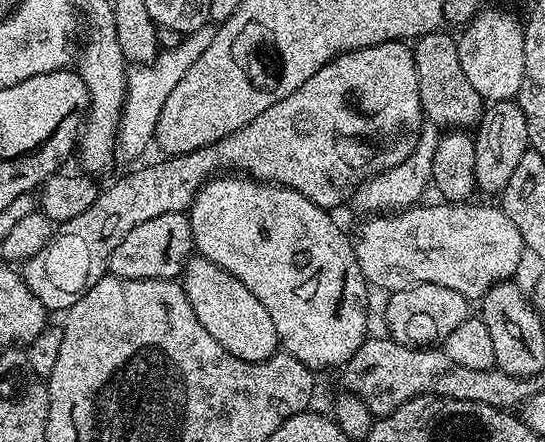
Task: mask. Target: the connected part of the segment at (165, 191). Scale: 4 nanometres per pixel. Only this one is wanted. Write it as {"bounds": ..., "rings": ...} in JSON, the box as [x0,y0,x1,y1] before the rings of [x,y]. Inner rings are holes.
{"bounds":[23,42,423,312],"rings":[[[384,42],[383,44],[375,44],[371,48],[348,50],[347,53],[334,58],[333,61],[326,64],[323,68],[319,68],[319,72],[315,72],[315,76],[311,76],[311,80],[307,80],[307,84],[295,88],[295,92],[291,92],[291,96],[283,96],[283,100],[271,104],[271,108],[267,108],[267,112],[259,112],[259,116],[255,116],[255,120],[243,124],[243,128],[239,128],[235,132],[223,136],[219,141],[199,148],[190,154],[169,156],[164,159],[166,162],[157,162],[154,166],[143,167],[142,170],[133,170],[130,174],[123,175],[118,182],[111,183],[106,190],[104,187],[98,193],[95,204],[91,204],[91,208],[87,208],[87,212],[81,213],[80,216],[75,216],[75,220],[67,220],[60,223],[54,229],[48,244],[39,252],[35,252],[35,256],[31,256],[23,263],[23,277],[27,288],[31,288],[31,292],[35,292],[38,300],[45,305],[46,311],[53,312],[53,310],[58,310],[58,312],[64,312],[71,309],[83,296],[87,296],[87,292],[91,292],[91,288],[95,288],[95,284],[101,278],[109,274],[111,252],[115,252],[116,246],[123,241],[123,236],[127,236],[127,232],[131,232],[131,228],[139,228],[139,224],[144,224],[147,220],[155,220],[155,216],[186,213],[189,207],[192,206],[195,196],[202,186],[210,178],[220,175],[222,172],[247,172],[248,177],[256,181],[267,182],[274,186],[286,186],[289,190],[294,190],[303,196],[307,196],[307,200],[319,204],[324,210],[330,212],[336,211],[336,206],[341,206],[344,202],[346,205],[352,199],[353,191],[362,182],[366,182],[368,178],[373,177],[375,174],[382,174],[384,170],[390,170],[399,164],[403,164],[403,160],[407,160],[411,156],[411,152],[417,146],[418,138],[423,133],[421,122],[423,123],[423,115],[421,112],[419,72],[415,70],[413,51],[405,42]]]}

